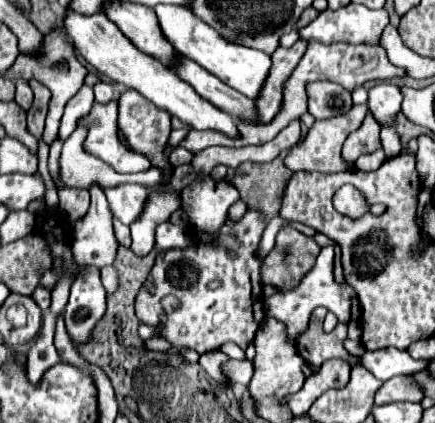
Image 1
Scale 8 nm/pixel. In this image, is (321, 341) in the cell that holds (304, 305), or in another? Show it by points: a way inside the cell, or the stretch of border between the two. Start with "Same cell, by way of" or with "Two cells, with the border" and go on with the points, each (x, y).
Two cells, with the border (295, 343), (296, 339), (308, 328), (312, 312), (314, 312), (318, 307), (325, 307), (328, 311)

